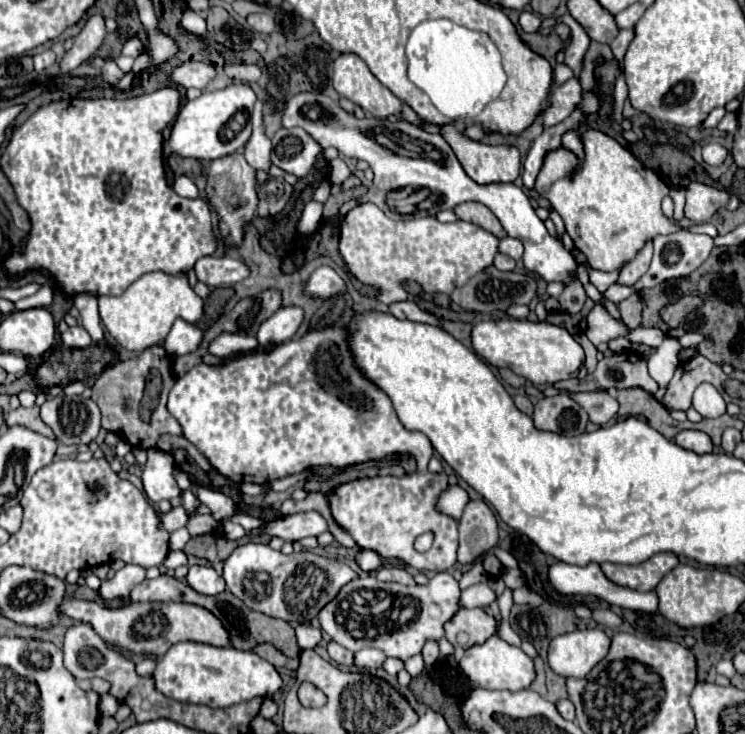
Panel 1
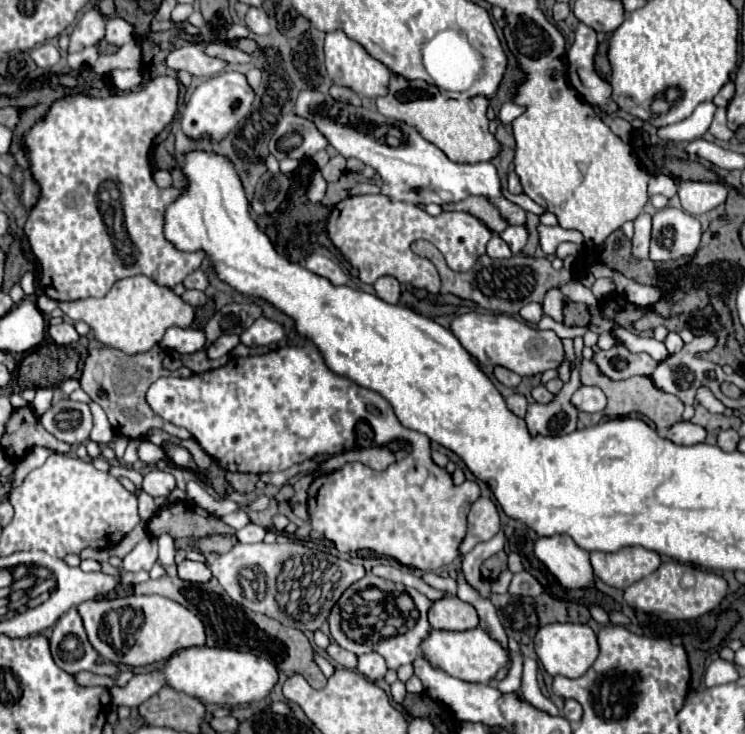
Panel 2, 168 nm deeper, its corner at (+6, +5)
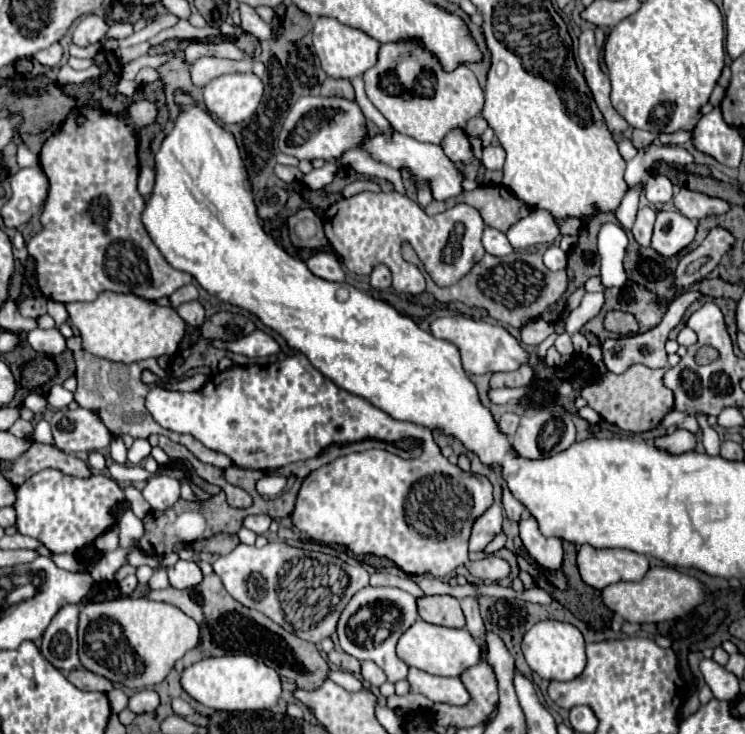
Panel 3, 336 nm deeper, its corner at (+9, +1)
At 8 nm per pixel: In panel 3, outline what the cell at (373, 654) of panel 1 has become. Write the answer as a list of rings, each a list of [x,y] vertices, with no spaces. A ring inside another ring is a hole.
[[[372,661],[362,663],[362,677],[374,687],[380,687],[386,681],[384,671],[380,671],[380,667],[376,667],[376,663],[372,663]]]

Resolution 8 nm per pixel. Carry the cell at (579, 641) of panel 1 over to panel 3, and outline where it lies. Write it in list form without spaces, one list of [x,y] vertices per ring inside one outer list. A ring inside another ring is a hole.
[[[538,621],[522,639],[522,653],[526,663],[534,673],[538,673],[542,679],[548,681],[572,681],[580,671],[584,671],[586,663],[586,649],[584,649],[584,637],[582,633],[562,621]]]

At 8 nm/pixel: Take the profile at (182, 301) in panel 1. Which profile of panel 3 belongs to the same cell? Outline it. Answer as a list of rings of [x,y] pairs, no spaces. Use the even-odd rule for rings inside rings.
[[[100,293],[96,301],[68,303],[66,307],[72,325],[80,331],[82,347],[96,357],[114,363],[134,363],[150,357],[174,355],[186,331],[186,323],[172,307],[158,307],[136,295]]]

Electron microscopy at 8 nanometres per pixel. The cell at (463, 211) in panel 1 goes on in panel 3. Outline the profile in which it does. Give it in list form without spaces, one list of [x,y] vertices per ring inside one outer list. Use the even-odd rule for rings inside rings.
[[[482,185],[472,191],[462,191],[458,197],[446,201],[432,201],[424,211],[436,215],[456,203],[468,203],[476,207],[486,225],[508,231],[514,223],[530,213],[530,207],[524,201],[518,201],[504,185]]]

